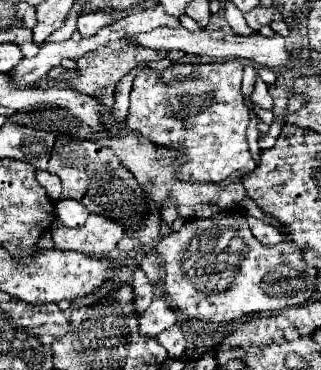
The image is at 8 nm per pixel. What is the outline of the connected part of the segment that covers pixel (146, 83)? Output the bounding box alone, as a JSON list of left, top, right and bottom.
[126,60,256,182]

